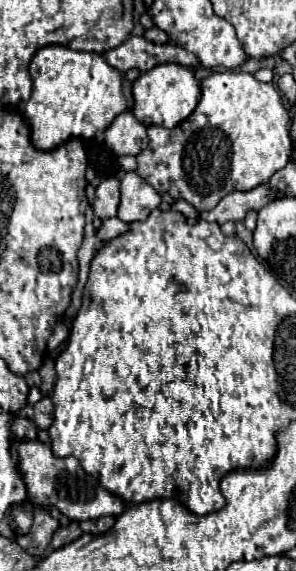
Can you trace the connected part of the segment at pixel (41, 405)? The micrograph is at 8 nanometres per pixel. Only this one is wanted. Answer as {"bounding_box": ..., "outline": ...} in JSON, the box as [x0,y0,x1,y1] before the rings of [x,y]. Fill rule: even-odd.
{"bounding_box":[34,396,54,430],"outline":[[[44,396],[38,404],[34,404],[34,426],[38,430],[48,430],[54,422],[54,414],[52,414],[52,400],[48,396]]]}

